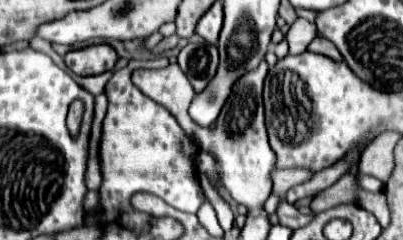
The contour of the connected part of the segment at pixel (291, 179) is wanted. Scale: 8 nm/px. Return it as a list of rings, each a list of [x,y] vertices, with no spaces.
[[[308,169],[277,170],[273,174],[273,192],[279,196],[286,194],[289,188],[310,180],[313,175],[314,173]]]

